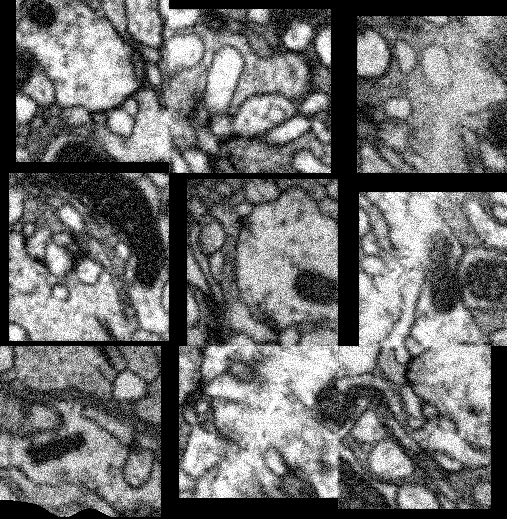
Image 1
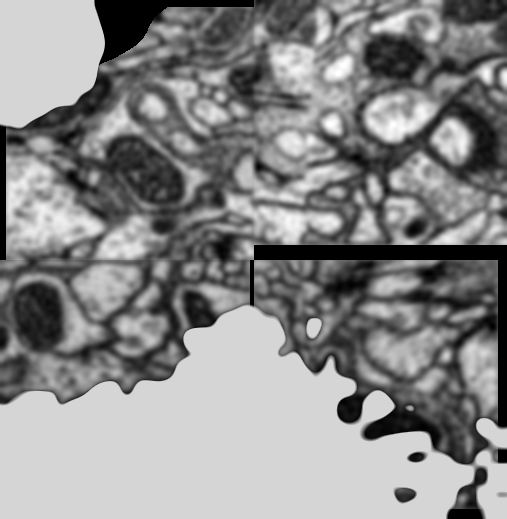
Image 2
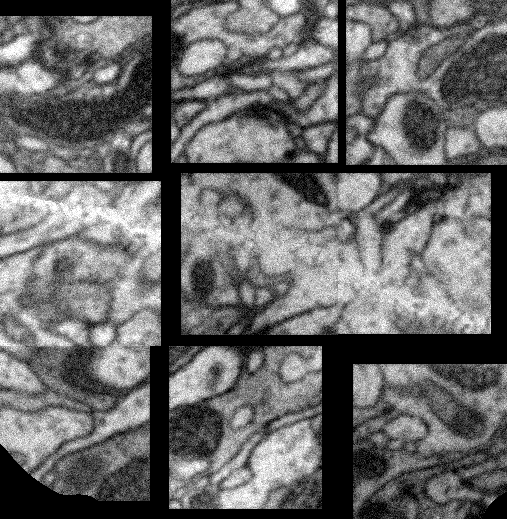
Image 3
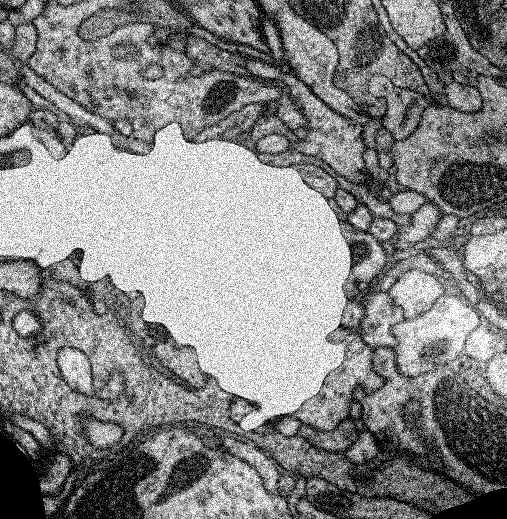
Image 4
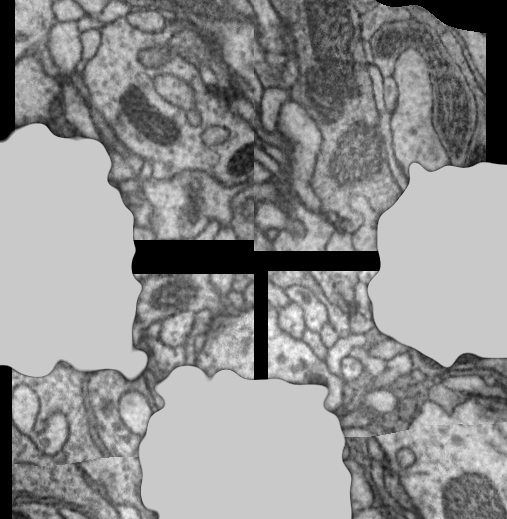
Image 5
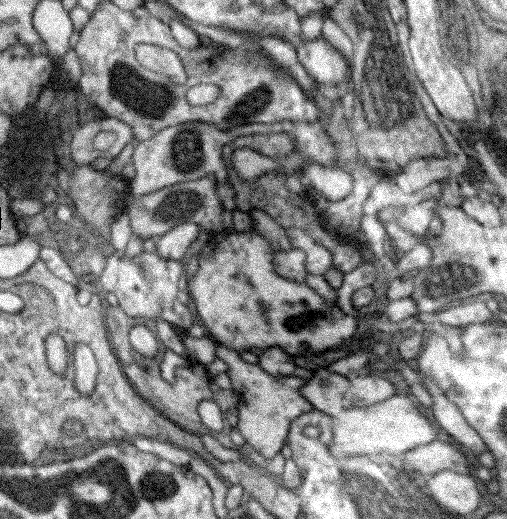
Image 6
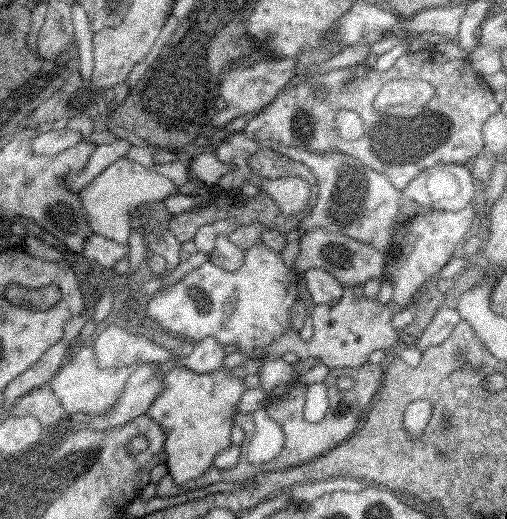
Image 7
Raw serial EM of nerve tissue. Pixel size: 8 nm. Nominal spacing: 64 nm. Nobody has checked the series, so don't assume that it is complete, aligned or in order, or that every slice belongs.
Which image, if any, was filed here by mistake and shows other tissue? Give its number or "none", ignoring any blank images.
none

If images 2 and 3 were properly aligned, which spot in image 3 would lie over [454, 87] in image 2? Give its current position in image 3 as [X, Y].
[133, 404]

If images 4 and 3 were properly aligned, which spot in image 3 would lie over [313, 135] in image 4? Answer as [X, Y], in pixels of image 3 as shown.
[297, 286]

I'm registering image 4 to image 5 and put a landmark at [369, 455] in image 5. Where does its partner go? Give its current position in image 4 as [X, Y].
[467, 283]

